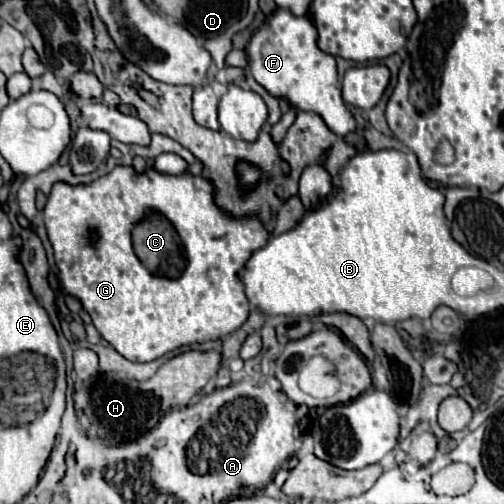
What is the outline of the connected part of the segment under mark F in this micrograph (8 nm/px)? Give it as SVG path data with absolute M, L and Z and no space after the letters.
M278 8L277 12L273 16L269 16L269 20L251 36L251 42L245 48L245 52L249 56L249 70L251 70L253 78L263 88L267 88L269 94L273 94L275 98L285 98L297 110L315 110L319 116L323 116L329 130L335 132L337 136L345 136L347 132L353 132L357 128L357 122L351 116L351 112L347 110L347 106L341 98L341 90L337 86L335 58L331 54L325 54L317 46L317 28L315 28L313 22L309 22L307 16L297 18L289 10Z

